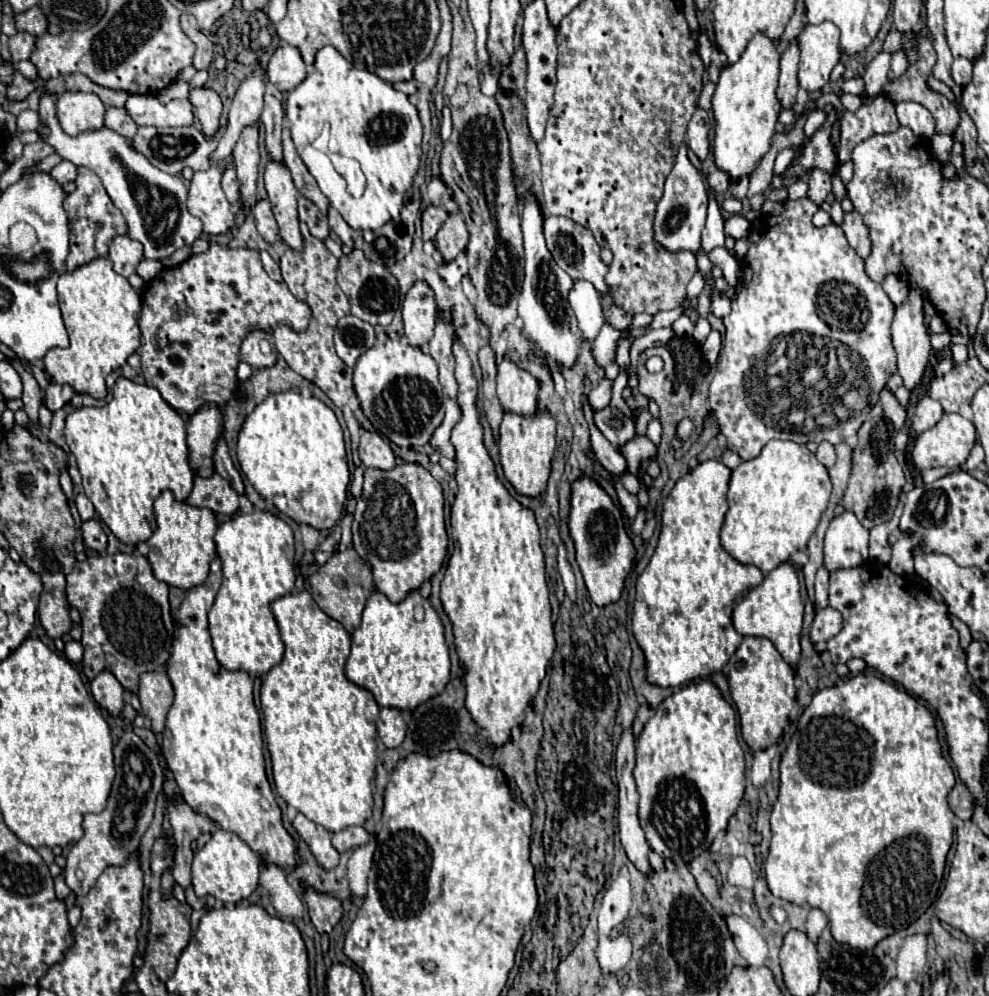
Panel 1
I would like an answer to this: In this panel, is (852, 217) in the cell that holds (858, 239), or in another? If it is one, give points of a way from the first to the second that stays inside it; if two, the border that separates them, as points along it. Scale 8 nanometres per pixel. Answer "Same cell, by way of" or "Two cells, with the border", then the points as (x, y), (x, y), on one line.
Same cell, by way of (849, 224)

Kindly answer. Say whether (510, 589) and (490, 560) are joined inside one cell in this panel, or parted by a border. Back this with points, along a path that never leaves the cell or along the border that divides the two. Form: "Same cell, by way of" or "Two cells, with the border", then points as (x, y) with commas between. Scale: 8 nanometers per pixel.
Same cell, by way of (493, 578)

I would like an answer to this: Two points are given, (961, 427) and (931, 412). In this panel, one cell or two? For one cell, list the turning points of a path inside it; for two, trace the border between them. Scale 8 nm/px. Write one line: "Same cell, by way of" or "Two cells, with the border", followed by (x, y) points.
Two cells, with the border (915, 437), (919, 437), (924, 431), (930, 430), (935, 426), (944, 413)

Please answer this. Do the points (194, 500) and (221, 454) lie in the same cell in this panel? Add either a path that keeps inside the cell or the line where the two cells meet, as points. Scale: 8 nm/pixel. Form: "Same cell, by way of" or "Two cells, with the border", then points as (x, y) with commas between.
Two cells, with the border (214, 471), (217, 471), (223, 478), (226, 478), (231, 483), (231, 486), (240, 495)

